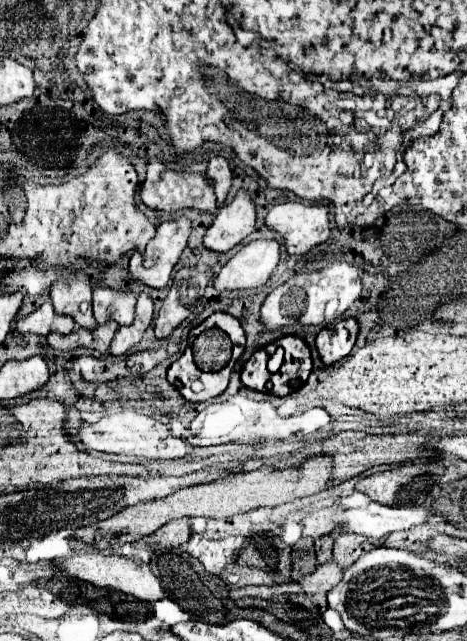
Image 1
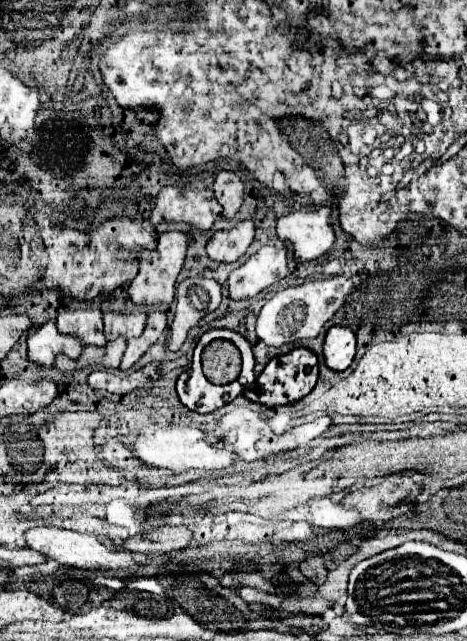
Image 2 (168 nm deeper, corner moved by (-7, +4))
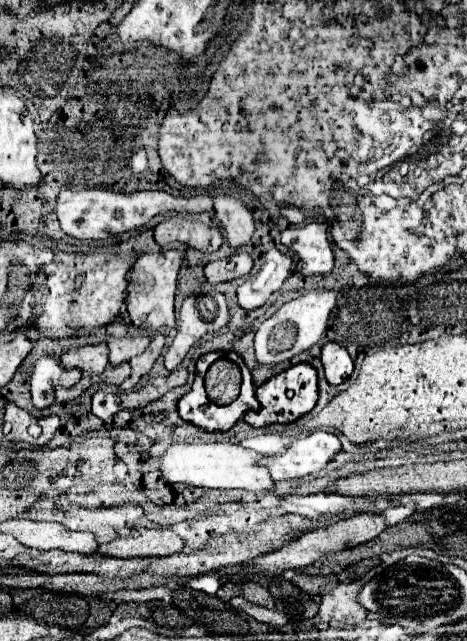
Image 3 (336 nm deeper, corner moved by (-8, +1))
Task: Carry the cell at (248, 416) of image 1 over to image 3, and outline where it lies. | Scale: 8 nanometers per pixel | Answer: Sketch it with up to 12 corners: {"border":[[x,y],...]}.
{"border":[[330,432],[296,440],[262,458],[274,480],[318,474],[342,450]]}

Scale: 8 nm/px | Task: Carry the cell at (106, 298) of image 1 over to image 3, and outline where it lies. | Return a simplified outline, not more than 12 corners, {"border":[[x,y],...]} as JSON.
{"border":[[148,336],[110,338],[110,366],[130,362],[150,344]]}

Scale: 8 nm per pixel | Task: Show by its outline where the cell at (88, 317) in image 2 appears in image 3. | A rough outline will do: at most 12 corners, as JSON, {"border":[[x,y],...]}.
{"border":[[108,346],[72,348],[62,356],[62,368],[102,374]]}

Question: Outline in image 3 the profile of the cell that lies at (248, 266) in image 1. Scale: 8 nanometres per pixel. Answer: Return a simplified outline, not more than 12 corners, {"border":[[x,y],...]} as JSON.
{"border":[[270,250],[258,274],[238,286],[238,304],[256,310],[280,290],[292,258]]}

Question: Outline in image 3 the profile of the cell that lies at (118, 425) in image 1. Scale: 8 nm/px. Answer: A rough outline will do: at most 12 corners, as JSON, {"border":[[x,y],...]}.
{"border":[[172,444],[168,482],[274,488],[260,456],[240,444]]}

